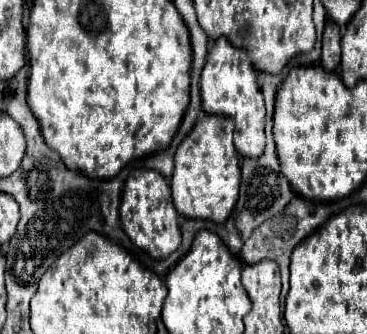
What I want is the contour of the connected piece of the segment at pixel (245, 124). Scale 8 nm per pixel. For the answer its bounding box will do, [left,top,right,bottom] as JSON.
[200,39,264,157]

